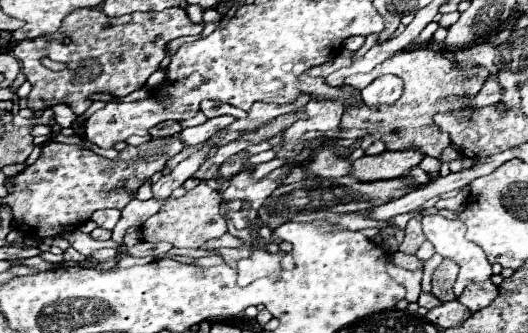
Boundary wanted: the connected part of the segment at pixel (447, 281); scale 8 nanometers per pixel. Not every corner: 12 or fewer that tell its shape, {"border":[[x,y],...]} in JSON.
{"border":[[444,259],[432,275],[432,293],[440,301],[454,299],[458,265]]}

